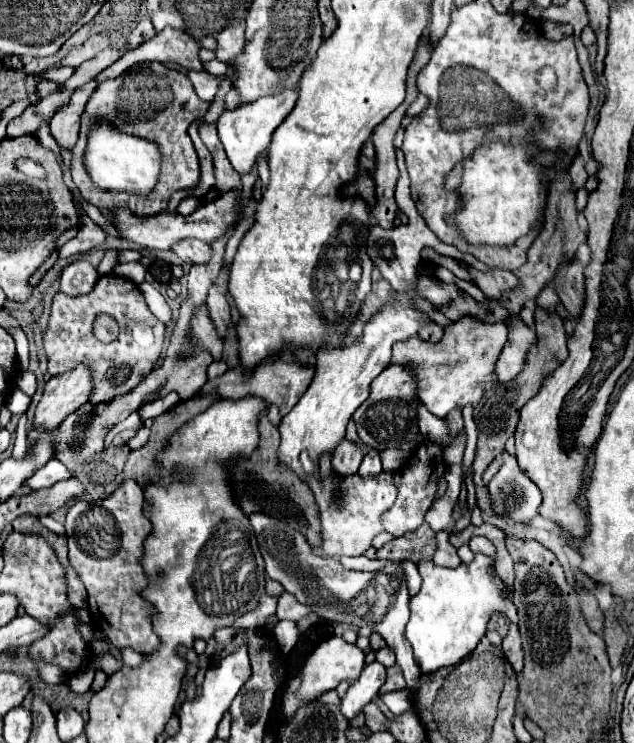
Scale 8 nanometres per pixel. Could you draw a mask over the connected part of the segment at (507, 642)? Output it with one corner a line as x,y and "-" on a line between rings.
512,623
508,629
508,635
502,641
502,653
506,657
506,661
512,665
512,669
516,671
516,675
522,673
522,661
524,661
524,651
522,651
522,641
520,641
520,633
516,629
516,625

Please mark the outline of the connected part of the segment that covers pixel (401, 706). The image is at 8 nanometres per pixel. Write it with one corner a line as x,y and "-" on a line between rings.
408,689
392,691
392,693
386,693
386,695
380,695
380,699
386,703
386,707
392,711
392,715
402,715
404,711
408,711
408,709
412,707

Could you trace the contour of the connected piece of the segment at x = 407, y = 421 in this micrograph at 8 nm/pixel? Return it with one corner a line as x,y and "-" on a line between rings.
402,365
386,367
372,383
368,399
354,411
352,419
358,429
358,437
364,445
384,451
384,449
398,449
402,443
416,439
418,435
418,419
416,419
416,379
414,375

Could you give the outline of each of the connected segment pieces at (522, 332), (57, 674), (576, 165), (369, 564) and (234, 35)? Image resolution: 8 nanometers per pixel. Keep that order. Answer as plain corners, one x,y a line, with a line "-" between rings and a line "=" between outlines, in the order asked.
518,317
510,319
510,323
508,323
508,341
506,341
504,349
498,355
496,371
494,371
500,383
506,383
512,377
516,377
516,373
520,373
520,369
524,365
524,357
526,357
530,345
534,343
534,339
536,337
534,337
532,327
528,327
=
47,664
40,668
40,678
42,681
53,685
64,682
63,673
56,665
=
578,155
578,157
574,159
574,163
570,165
568,173
570,173
570,179
572,179
572,189
580,189
580,187
584,185
584,181
588,179
588,175
586,175
586,171
584,171
584,159
582,159
580,155
=
358,555
358,557
342,557
340,563
346,569
356,569
356,571
376,571
382,565
386,565
384,561
376,561
376,559
372,561
372,559
366,559
364,555
=
244,21
240,23
230,23
228,27
224,27
218,35
216,35
216,59
218,61
230,61
234,57
238,57
244,51

